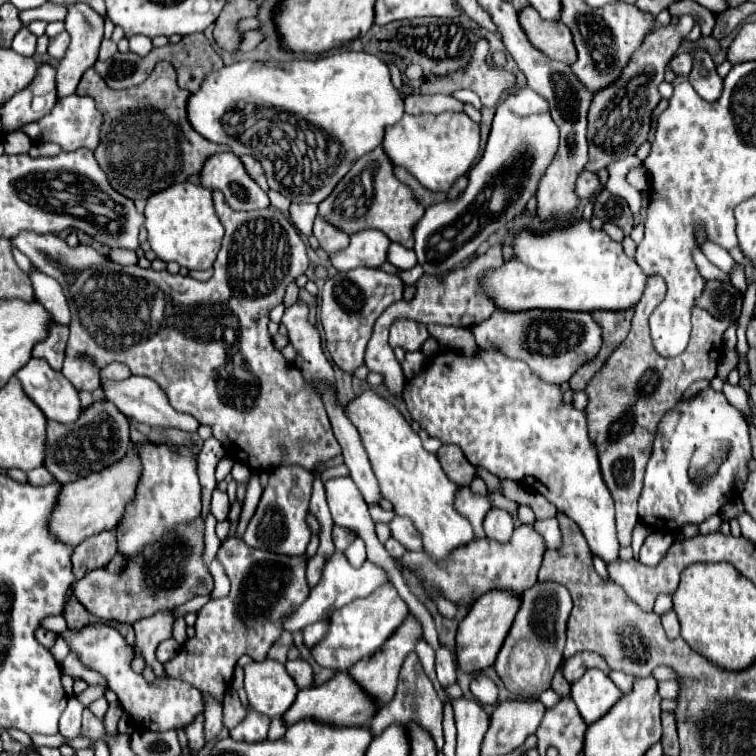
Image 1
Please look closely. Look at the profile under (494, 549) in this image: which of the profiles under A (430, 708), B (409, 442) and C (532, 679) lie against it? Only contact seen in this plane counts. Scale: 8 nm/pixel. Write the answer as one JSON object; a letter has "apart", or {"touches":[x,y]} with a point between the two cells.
{"A":"apart","B":{"touches":[446,553]},"C":{"touches":[527,588]}}

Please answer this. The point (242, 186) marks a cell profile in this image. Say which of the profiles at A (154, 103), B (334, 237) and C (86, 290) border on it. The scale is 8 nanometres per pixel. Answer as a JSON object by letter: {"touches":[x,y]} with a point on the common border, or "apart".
{"A":{"touches":[211,156]},"B":"apart","C":{"touches":[235,208]}}

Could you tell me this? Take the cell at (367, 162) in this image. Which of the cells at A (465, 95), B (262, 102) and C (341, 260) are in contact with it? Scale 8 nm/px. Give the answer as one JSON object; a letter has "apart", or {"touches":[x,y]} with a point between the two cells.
{"A":"apart","B":{"touches":[347,172]},"C":{"touches":[375,229]}}

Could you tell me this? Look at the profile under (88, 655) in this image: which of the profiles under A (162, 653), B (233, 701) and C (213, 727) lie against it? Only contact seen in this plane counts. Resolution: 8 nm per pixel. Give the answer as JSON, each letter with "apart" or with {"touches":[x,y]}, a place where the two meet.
{"A":"apart","B":"apart","C":{"touches":[203,703]}}

